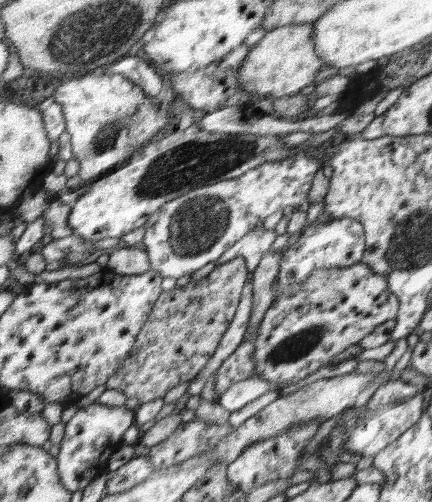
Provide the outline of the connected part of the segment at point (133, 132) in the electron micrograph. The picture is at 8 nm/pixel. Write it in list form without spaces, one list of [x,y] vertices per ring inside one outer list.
[[[100,71],[78,77],[70,75],[62,81],[64,83],[56,85],[52,99],[62,104],[65,130],[70,135],[73,158],[79,163],[77,175],[84,183],[83,189],[94,183],[102,171],[128,155],[134,155],[136,149],[141,149],[154,133],[158,133],[158,129],[173,118],[170,107],[163,113],[159,100],[149,97],[143,87],[122,75],[104,75]]]

